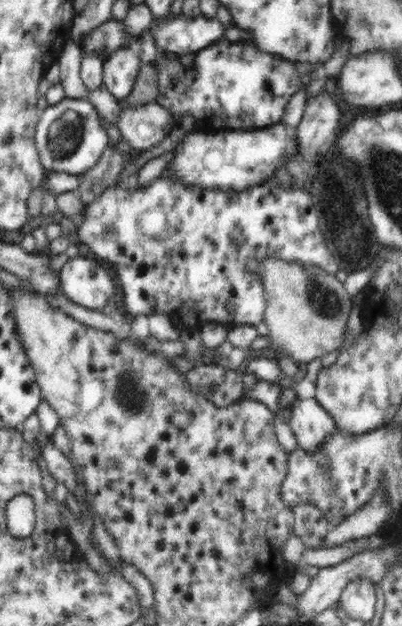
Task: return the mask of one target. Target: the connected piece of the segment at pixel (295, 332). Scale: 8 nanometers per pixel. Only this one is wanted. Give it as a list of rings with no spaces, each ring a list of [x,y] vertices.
[[[277,258],[250,262],[264,293],[262,320],[267,324],[272,347],[306,364],[316,357],[343,347],[345,326],[355,305],[347,290],[335,276],[316,264]]]

